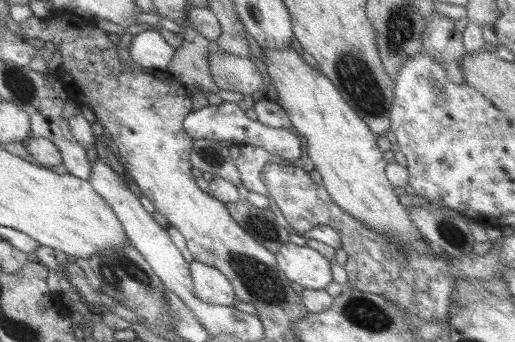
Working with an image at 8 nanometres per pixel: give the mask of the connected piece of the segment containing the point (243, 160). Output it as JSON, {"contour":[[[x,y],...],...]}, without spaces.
{"contour":[[[242,146],[237,148],[235,168],[240,184],[248,192],[266,196],[264,184],[260,180],[261,169],[269,163],[268,152],[262,148]]]}

